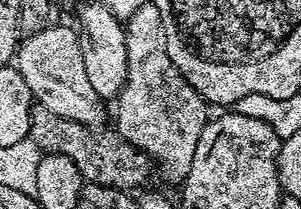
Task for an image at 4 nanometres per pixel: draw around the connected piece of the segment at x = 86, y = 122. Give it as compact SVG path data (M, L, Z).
M49 27L23 38L16 52L16 66L37 106L52 109L52 113L60 113L60 117L68 117L85 127L98 129L106 115L107 104L88 81L80 35L71 27Z

